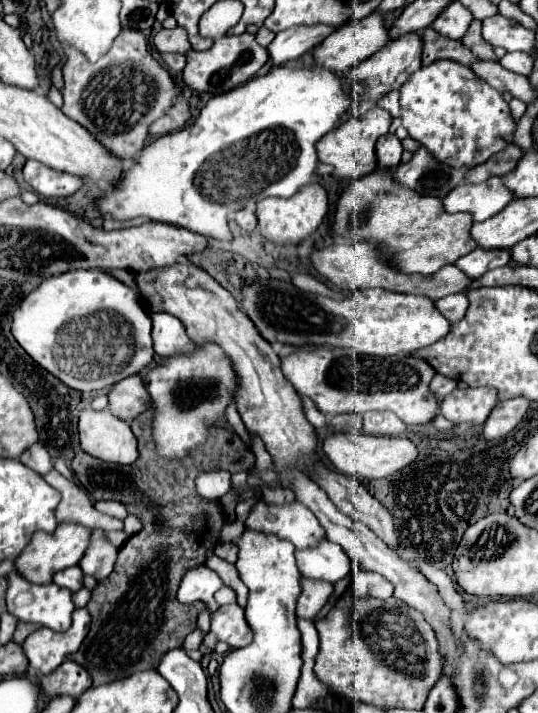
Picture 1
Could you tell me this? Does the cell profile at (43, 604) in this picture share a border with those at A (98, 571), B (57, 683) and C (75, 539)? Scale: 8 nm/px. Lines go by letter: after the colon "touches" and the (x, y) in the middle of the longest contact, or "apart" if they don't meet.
A: apart
B: apart
C: touches (31, 580)

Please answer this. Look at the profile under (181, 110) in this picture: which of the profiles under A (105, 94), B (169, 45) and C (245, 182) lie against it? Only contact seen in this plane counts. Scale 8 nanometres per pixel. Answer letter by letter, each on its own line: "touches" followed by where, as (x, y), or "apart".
A: touches (163, 114)
B: apart
C: touches (171, 132)

